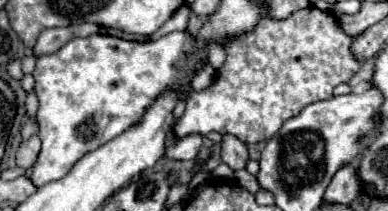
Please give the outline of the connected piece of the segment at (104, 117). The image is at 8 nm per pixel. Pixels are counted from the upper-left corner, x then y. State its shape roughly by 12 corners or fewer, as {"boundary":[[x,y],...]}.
{"boundary":[[186,31],[72,39],[36,61],[42,149],[62,179],[196,63]]}

